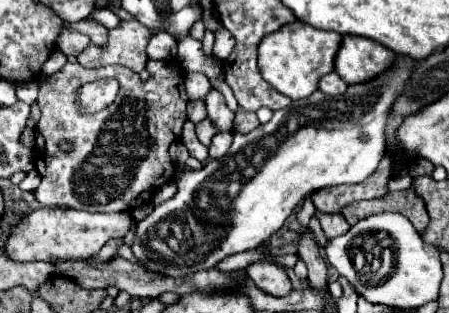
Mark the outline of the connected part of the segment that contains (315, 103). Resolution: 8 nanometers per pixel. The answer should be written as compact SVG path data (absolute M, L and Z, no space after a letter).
M399 55L389 71L375 77L371 83L351 85L343 97L329 97L321 91L315 91L307 99L293 101L289 107L275 111L271 121L259 125L255 131L247 135L235 133L233 145L229 147L227 155L221 159L211 159L199 171L185 171L187 147L179 141L173 143L169 155L181 171L177 179L177 193L157 205L143 221L137 223L135 239L131 245L137 263L149 273L165 277L187 277L203 269L213 269L225 257L257 249L263 241L277 233L287 217L293 213L295 205L305 199L305 195L325 187L361 183L363 179L367 179L385 155L383 133L387 117L411 71L405 59L407 57Z

